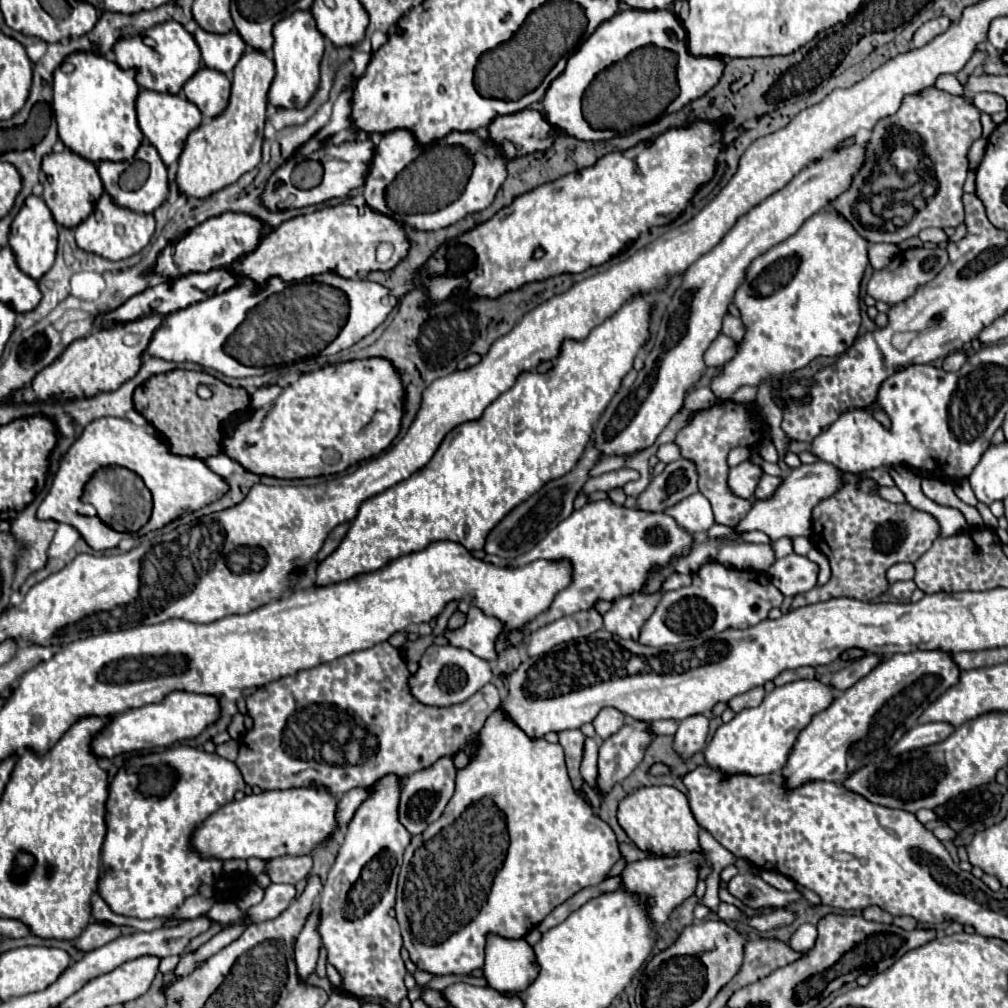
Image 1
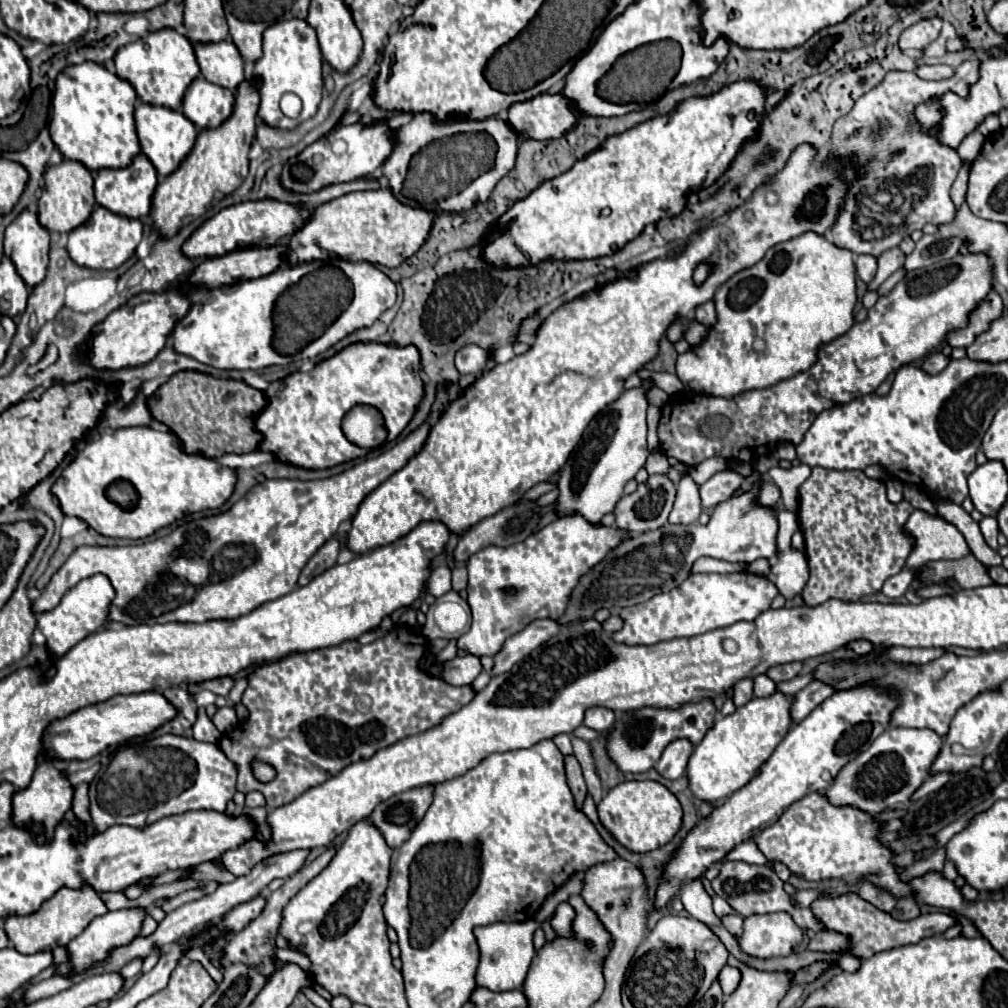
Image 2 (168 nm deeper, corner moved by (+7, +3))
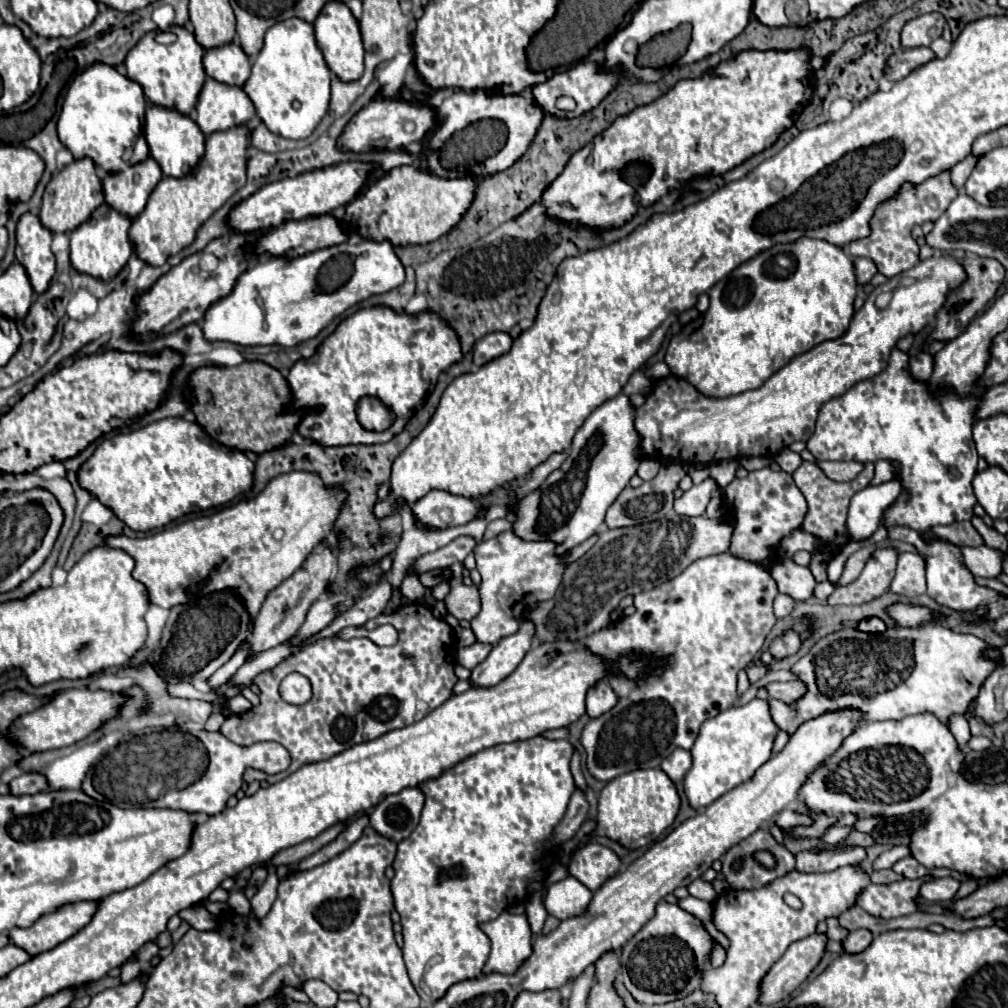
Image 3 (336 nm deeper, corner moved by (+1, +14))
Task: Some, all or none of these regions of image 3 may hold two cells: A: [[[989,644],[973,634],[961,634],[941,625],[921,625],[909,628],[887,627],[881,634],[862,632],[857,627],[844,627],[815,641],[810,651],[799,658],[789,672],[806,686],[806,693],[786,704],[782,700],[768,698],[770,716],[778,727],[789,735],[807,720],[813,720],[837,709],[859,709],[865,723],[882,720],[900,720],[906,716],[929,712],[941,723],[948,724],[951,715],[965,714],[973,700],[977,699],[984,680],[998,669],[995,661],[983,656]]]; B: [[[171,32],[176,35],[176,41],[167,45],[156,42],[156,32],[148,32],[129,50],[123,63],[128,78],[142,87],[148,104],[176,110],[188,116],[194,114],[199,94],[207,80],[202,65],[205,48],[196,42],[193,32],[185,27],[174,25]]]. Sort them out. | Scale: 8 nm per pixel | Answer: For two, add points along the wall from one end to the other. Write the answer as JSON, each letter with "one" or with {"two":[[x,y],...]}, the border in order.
{"A":"one","B":"one"}

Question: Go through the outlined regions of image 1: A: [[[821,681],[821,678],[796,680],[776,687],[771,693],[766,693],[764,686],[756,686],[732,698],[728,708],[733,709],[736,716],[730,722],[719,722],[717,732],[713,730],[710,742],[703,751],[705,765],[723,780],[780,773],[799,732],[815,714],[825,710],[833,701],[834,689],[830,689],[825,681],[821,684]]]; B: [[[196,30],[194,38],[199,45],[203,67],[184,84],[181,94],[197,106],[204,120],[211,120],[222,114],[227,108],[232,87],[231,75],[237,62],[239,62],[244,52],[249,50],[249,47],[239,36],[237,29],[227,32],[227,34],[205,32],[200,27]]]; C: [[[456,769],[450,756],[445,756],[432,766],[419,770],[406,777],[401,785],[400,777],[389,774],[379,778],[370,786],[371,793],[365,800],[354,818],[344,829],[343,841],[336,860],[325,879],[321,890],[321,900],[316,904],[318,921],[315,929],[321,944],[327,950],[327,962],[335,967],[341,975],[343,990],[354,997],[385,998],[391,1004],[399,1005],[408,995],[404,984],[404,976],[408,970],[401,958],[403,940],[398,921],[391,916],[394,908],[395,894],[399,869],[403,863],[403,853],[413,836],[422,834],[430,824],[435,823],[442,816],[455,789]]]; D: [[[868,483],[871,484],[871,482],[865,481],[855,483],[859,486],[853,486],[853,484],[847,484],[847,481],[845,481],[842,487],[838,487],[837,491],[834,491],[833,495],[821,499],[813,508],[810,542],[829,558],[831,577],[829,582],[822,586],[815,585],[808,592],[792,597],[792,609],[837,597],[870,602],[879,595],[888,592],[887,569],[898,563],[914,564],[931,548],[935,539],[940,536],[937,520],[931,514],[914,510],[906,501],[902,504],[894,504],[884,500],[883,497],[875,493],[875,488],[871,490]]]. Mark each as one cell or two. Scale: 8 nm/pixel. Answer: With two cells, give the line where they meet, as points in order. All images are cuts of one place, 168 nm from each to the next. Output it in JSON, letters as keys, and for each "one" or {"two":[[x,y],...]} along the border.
{"A":{"two":[[766,693],[757,705],[746,707],[736,713]]},"B":{"two":[[203,66],[216,69],[230,76]]},"C":{"two":[[402,785],[397,799],[397,820],[411,837]]},"D":"one"}

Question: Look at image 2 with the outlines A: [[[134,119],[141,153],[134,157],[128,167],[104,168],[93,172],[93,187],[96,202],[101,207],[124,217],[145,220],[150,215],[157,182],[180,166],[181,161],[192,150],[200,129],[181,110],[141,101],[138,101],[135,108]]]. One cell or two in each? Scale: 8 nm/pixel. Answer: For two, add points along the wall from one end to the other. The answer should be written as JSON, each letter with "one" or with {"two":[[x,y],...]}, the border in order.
{"A":{"two":[[141,151],[152,164],[160,177]]}}

